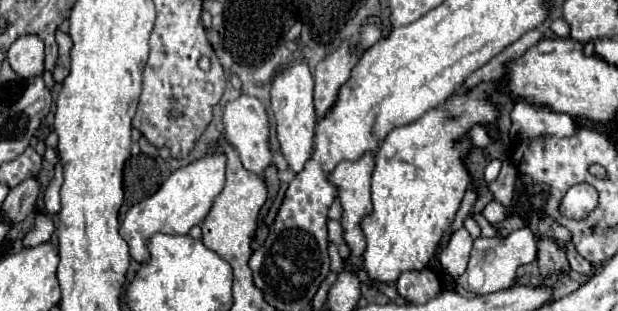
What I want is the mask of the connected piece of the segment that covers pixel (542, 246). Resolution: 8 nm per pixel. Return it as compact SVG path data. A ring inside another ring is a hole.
M554 238L538 240L538 266L542 276L554 274L554 272L566 272L570 268L564 250L556 244Z

